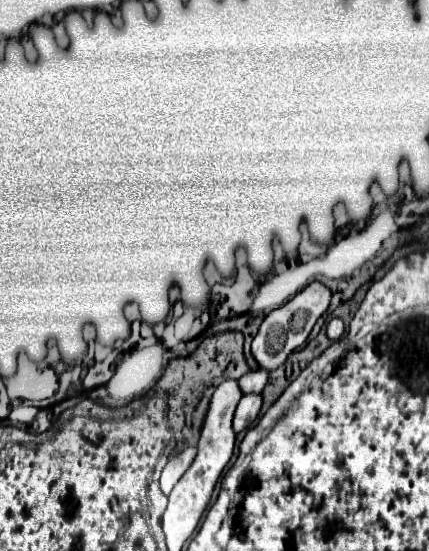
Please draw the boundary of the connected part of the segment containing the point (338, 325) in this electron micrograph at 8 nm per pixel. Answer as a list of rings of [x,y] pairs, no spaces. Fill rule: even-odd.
[[[332,318],[328,324],[328,330],[326,330],[326,336],[330,340],[338,340],[342,336],[342,332],[344,332],[344,322],[340,318]]]

